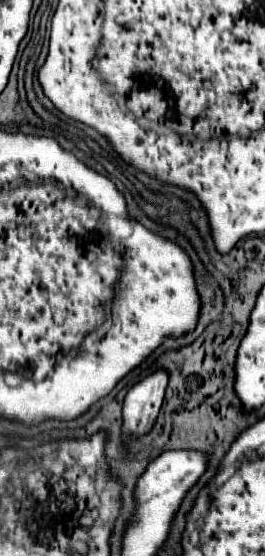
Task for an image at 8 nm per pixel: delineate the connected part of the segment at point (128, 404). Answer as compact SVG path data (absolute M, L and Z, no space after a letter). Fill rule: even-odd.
M158 368L128 390L122 410L124 416L122 428L126 434L140 436L152 428L160 412L166 386L168 386L168 372L164 368Z

